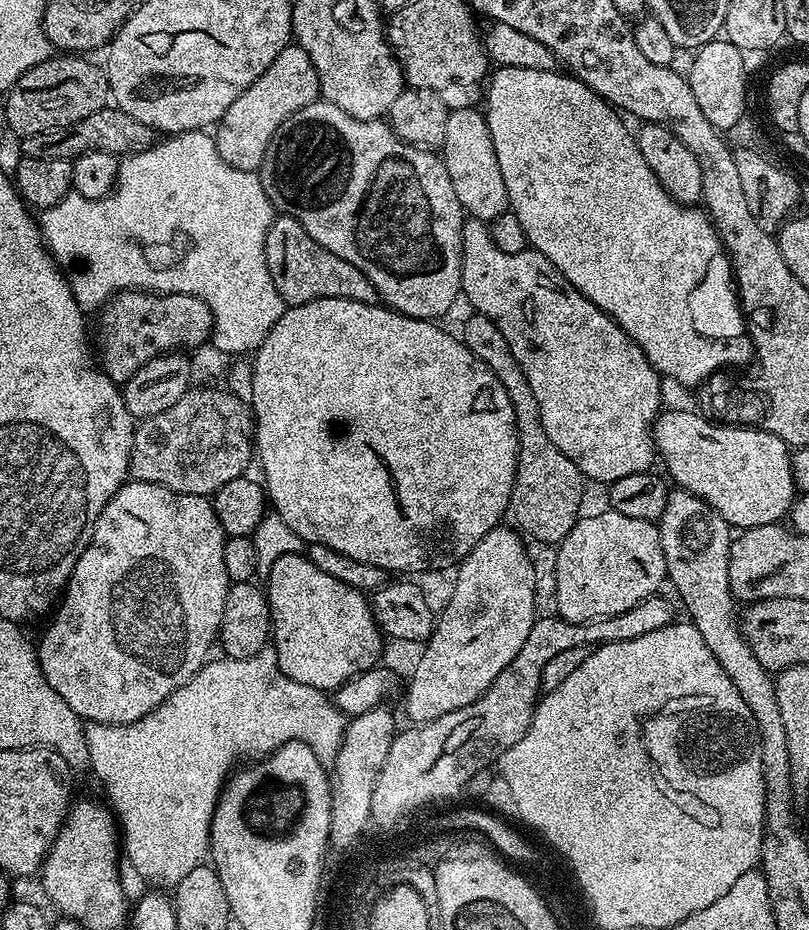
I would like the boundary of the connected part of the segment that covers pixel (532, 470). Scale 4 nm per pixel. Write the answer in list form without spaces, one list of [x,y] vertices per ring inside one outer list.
[[[479,314],[472,317],[464,324],[462,339],[465,346],[473,352],[496,375],[498,382],[506,390],[510,402],[514,406],[514,418],[516,419],[516,477],[512,487],[512,503],[510,516],[513,516],[515,527],[525,537],[533,536],[544,544],[559,545],[560,541],[570,534],[570,530],[576,524],[581,515],[580,503],[584,500],[584,484],[586,478],[546,438],[546,430],[542,430],[542,422],[538,414],[538,402],[534,399],[534,390],[530,390],[530,382],[526,382],[526,374],[522,374],[522,366],[510,354],[510,346],[506,338],[502,338],[502,330],[490,322],[490,318]]]

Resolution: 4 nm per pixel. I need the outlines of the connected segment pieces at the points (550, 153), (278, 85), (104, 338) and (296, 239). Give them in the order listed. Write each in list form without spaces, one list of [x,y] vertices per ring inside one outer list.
[[[497,67],[491,73],[487,84],[488,105],[483,105],[482,111],[488,123],[490,138],[494,142],[494,154],[498,154],[498,166],[502,166],[508,207],[518,218],[518,222],[522,222],[522,230],[526,230],[529,245],[535,251],[541,252],[583,296],[590,298],[590,302],[594,302],[594,306],[602,309],[614,322],[618,322],[618,326],[622,326],[622,330],[626,330],[626,334],[630,334],[630,338],[638,342],[642,354],[646,354],[646,358],[656,367],[661,377],[668,379],[669,376],[674,383],[681,384],[684,388],[699,389],[710,375],[708,356],[720,356],[724,348],[736,348],[740,344],[736,336],[720,336],[715,340],[712,336],[700,336],[699,330],[696,329],[699,324],[714,323],[716,316],[732,316],[735,312],[737,315],[738,312],[732,261],[729,260],[728,253],[724,251],[724,244],[720,241],[720,236],[716,233],[716,227],[712,225],[712,219],[708,217],[707,211],[700,206],[680,203],[664,189],[662,182],[658,182],[654,170],[646,166],[646,158],[642,158],[642,150],[636,145],[633,129],[630,130],[624,125],[625,117],[575,76],[560,70],[543,72],[542,70]]]
[[[293,42],[288,44],[270,66],[266,66],[266,74],[259,76],[234,102],[230,102],[230,110],[222,114],[220,123],[215,125],[214,139],[218,146],[218,154],[230,165],[243,172],[256,172],[264,161],[266,146],[270,146],[270,138],[302,106],[310,106],[320,96],[320,79],[318,70],[314,70],[314,62],[310,62],[310,54]]]
[[[118,292],[99,309],[98,316],[100,325],[96,332],[94,328],[98,364],[113,382],[121,386],[156,356],[173,350],[189,350],[199,344],[207,345],[212,334],[210,306],[206,306],[202,298],[181,292]]]
[[[280,214],[273,219],[270,230],[266,234],[265,250],[266,266],[270,270],[270,278],[274,278],[274,290],[282,294],[285,305],[305,304],[314,302],[318,298],[346,298],[363,304],[381,303],[376,287],[370,282],[370,278],[366,278],[366,274],[362,274],[362,270],[338,258],[338,254],[330,254],[330,250],[318,246],[318,242],[314,242],[314,238],[310,238],[310,234],[306,234],[304,227],[292,216]]]

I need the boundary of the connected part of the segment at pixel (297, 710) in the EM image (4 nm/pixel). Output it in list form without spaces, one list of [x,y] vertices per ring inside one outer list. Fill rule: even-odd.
[[[266,646],[258,654],[254,654],[250,658],[242,658],[241,660],[219,659],[209,659],[208,663],[202,665],[196,671],[194,678],[190,678],[190,682],[178,686],[178,690],[174,690],[174,694],[170,694],[170,698],[166,698],[158,707],[150,710],[150,714],[146,714],[134,722],[129,724],[99,724],[90,720],[84,724],[86,747],[90,749],[90,772],[91,775],[94,774],[100,779],[100,784],[104,787],[105,794],[108,795],[109,801],[107,800],[107,803],[111,805],[115,815],[118,817],[118,824],[122,829],[123,855],[126,857],[126,860],[132,863],[133,870],[142,879],[149,880],[152,883],[149,885],[152,886],[164,886],[160,884],[175,886],[182,878],[186,878],[186,874],[190,874],[190,870],[194,870],[199,864],[203,864],[209,859],[210,841],[212,838],[212,815],[230,773],[241,763],[239,760],[243,756],[263,758],[268,753],[273,752],[274,749],[281,748],[283,744],[289,744],[292,740],[300,740],[314,752],[321,764],[331,766],[335,762],[338,750],[342,746],[344,725],[346,723],[345,714],[340,711],[339,706],[329,697],[328,700],[324,697],[327,695],[321,689],[302,686],[302,682],[294,682],[294,678],[286,678],[286,674],[282,674],[282,670],[278,666],[275,647]]]

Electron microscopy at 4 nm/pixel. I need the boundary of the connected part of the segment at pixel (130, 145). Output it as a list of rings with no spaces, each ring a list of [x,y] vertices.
[[[106,106],[82,122],[74,122],[65,128],[51,128],[42,134],[25,136],[20,141],[20,150],[30,158],[50,158],[51,160],[76,160],[87,152],[105,152],[117,158],[132,155],[133,152],[144,152],[157,143],[158,133],[155,128],[146,126],[130,114],[115,106]]]

